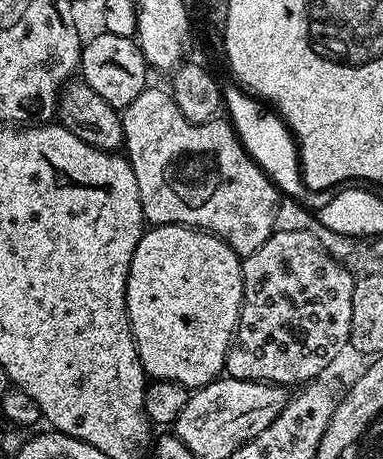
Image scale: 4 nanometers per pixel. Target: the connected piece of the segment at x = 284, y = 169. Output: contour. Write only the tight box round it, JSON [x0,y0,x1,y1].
[223,85,340,212]

